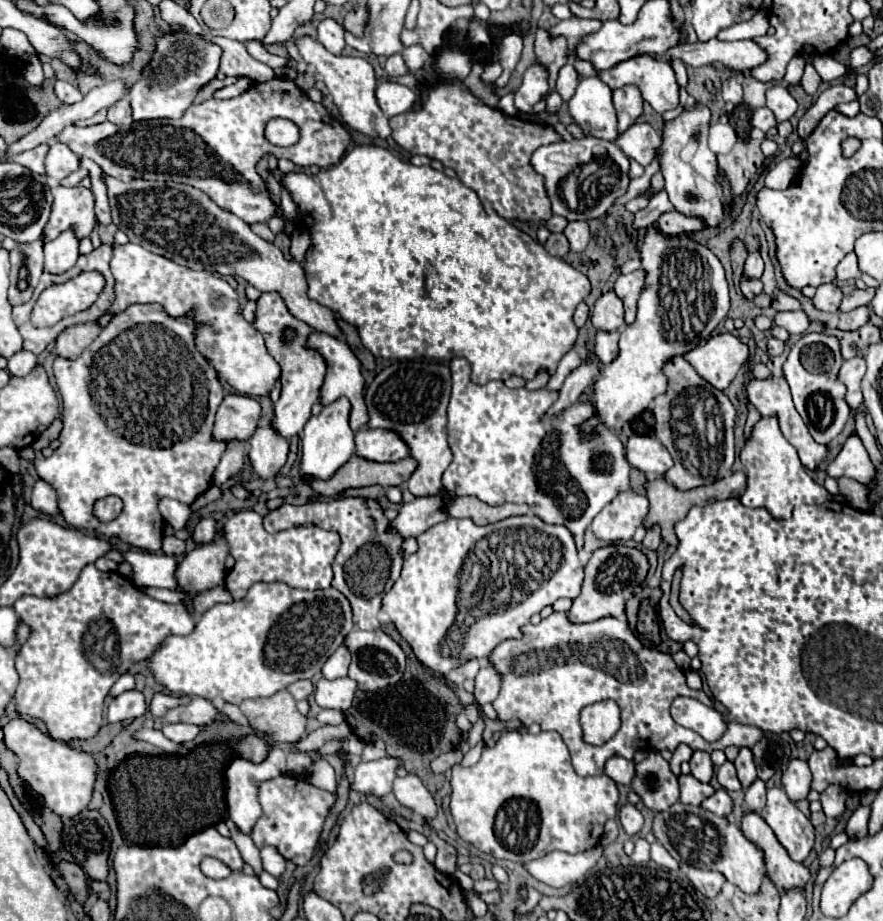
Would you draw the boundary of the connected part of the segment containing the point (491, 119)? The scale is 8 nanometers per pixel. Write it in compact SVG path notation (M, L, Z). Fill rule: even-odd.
M459 81L425 85L425 91L429 99L419 111L391 117L391 137L411 155L427 155L451 167L461 183L473 189L481 203L497 211L503 219L549 219L553 213L549 211L543 179L531 169L531 155L537 147L559 141L553 127L507 117L483 105Z

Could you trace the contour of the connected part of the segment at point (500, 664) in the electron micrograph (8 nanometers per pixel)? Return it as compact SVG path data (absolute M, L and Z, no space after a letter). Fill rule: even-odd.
M553 611L539 625L531 625L531 623L525 625L521 639L507 639L507 641L499 643L487 659L489 659L489 663L493 663L493 667L501 675L501 691L493 703L499 719L501 721L521 719L525 727L529 727L531 723L539 723L543 731L557 731L565 739L569 753L571 753L572 765L579 775L601 775L605 761L609 757L619 755L625 759L633 759L637 749L669 749L673 753L679 743L687 743L695 751L699 749L699 751L711 753L715 749L725 749L729 745L753 747L757 741L761 741L765 737L765 733L761 729L751 727L751 725L739 725L739 723L729 723L725 735L715 743L705 741L701 735L697 735L691 729L681 729L671 719L671 713L669 713L671 701L677 695L693 697L693 699L701 701L703 705L713 705L713 701L703 691L689 689L685 683L683 671L675 665L671 655L661 653L651 647L643 647L639 643L639 639L631 633L627 621L621 621L621 619L599 619L593 623L579 625L579 623L569 623L565 613ZM601 699L613 699L619 705L621 727L607 743L603 743L601 747L593 747L583 741L579 713L583 707L587 707L595 701L601 701Z

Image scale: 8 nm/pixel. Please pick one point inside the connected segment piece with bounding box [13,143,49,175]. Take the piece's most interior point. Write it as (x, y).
(35, 159)

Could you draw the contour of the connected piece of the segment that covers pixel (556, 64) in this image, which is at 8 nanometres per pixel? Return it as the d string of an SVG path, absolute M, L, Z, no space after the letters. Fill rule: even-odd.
M537 29L535 33L535 55L537 63L549 73L549 93L555 89L559 69L569 61L569 47L565 37L551 39L545 29Z

